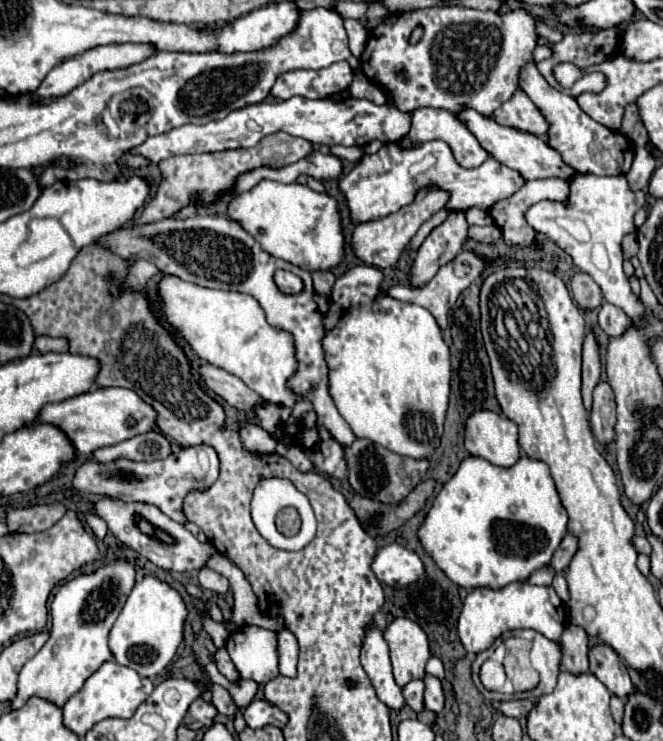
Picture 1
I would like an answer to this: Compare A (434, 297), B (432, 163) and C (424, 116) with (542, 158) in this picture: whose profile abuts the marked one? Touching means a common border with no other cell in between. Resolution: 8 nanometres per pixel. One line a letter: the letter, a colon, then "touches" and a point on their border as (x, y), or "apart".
A: apart
B: touches (509, 166)
C: touches (473, 135)

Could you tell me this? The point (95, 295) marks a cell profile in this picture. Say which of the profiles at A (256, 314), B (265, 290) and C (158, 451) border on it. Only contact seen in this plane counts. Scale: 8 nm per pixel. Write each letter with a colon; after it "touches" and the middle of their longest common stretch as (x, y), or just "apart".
A: touches (167, 325)
B: touches (112, 252)
C: touches (166, 436)

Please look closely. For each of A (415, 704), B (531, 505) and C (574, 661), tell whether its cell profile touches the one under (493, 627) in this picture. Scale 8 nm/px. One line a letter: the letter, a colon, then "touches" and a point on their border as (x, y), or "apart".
A: apart
B: touches (496, 588)
C: touches (563, 631)

